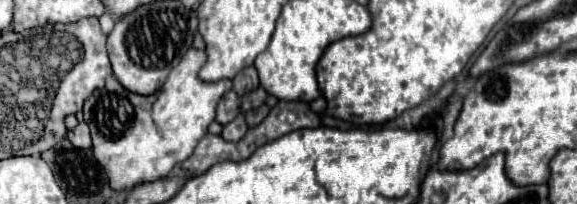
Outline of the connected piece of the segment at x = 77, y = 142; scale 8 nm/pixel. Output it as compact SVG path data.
M79 123L73 131L69 131L69 141L79 149L91 149L91 133L85 123Z

